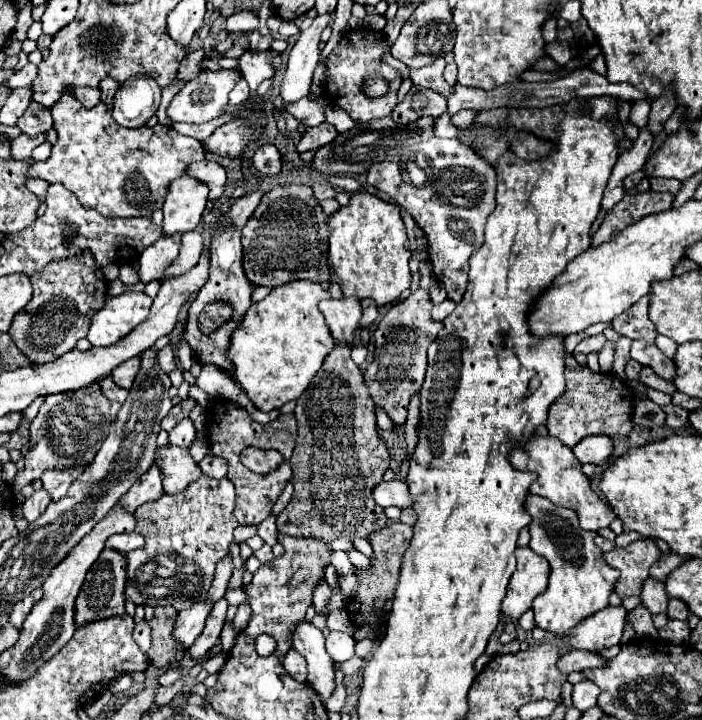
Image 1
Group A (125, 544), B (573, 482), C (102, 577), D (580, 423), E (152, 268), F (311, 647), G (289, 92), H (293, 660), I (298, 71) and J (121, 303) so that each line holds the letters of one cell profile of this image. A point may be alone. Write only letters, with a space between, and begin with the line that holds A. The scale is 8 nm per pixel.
A
B
C
D
E
F
G I
H
J

